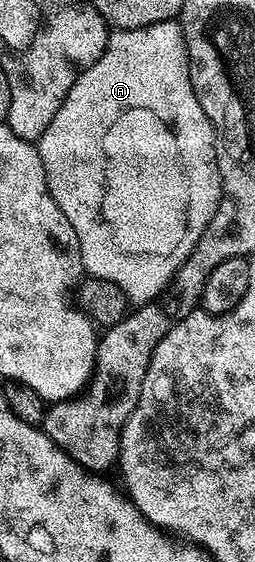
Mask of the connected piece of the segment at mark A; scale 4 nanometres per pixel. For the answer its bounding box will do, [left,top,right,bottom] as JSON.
[38,21,224,303]

